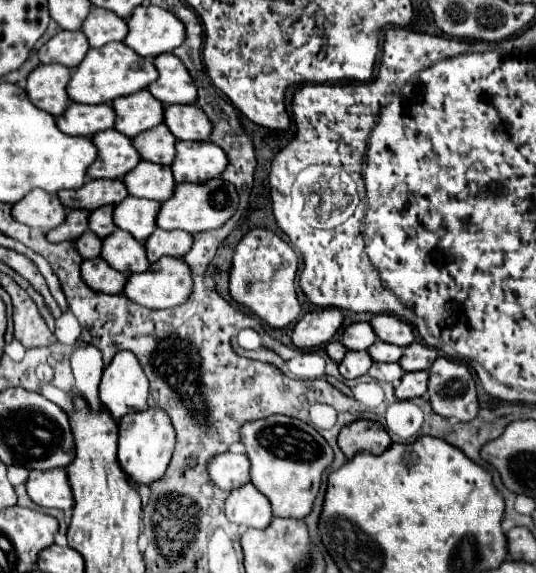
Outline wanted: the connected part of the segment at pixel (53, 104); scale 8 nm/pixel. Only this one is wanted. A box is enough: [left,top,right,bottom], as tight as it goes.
[25,65,71,117]

